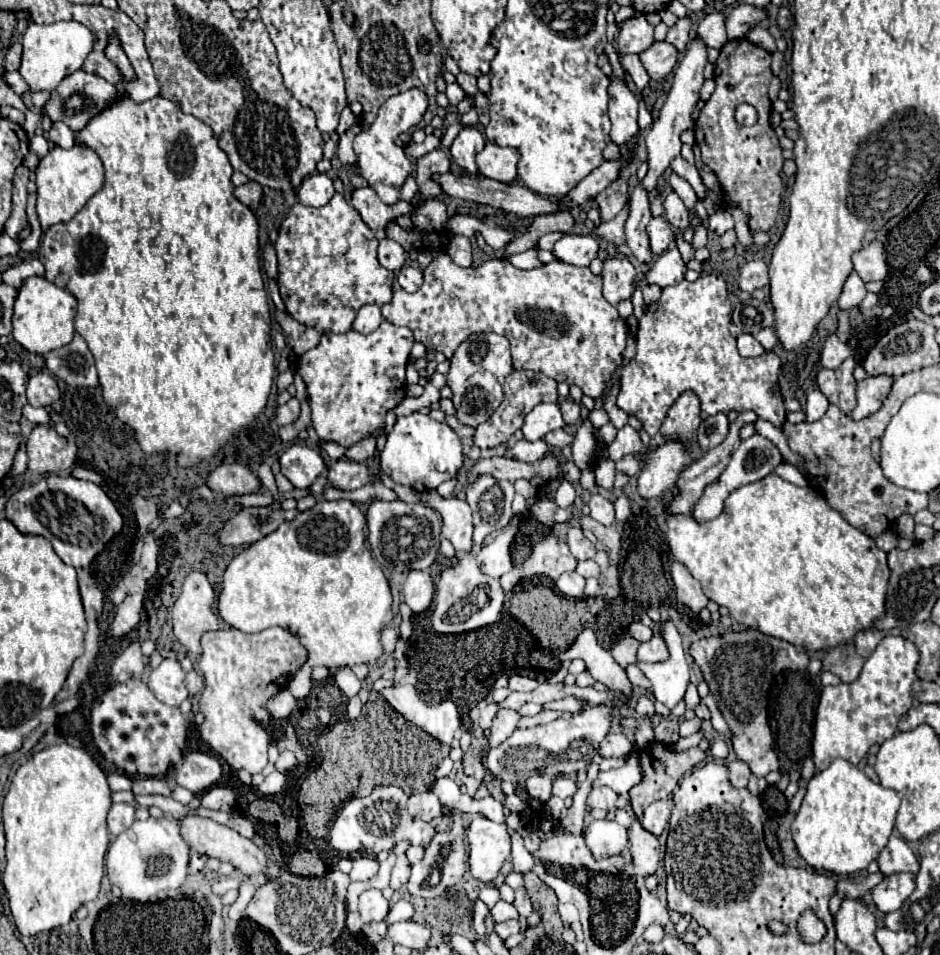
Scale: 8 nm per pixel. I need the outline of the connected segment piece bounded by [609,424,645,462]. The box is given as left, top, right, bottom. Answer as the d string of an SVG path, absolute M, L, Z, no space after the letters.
M625 424L619 432L617 432L617 438L609 444L609 458L613 462L621 460L625 454L631 454L631 452L645 452L643 446L641 446L641 438L639 438L639 432L635 428L631 428L629 424Z

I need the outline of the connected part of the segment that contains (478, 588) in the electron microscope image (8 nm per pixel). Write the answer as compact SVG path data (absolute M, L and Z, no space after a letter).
M465 554L455 566L441 572L435 594L435 608L431 616L431 628L439 634L461 634L495 624L503 610L503 588L499 580L485 576L475 560L475 554Z

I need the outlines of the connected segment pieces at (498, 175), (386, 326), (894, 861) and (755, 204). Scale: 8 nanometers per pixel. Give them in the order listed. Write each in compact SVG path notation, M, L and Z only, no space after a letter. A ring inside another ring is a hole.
M487 142L483 152L477 154L479 172L497 182L513 182L517 178L517 162L521 154L513 148L501 148L493 142Z
M383 320L381 326L371 334L359 334L355 330L345 334L323 334L319 346L299 356L297 372L307 386L307 402L311 406L313 428L323 442L331 440L343 448L349 448L385 424L387 410L393 410L405 398L405 366L411 346L413 332L409 328L401 328Z
M891 834L877 862L879 862L879 870L885 876L897 874L897 872L917 872L919 870L913 850L907 846L907 842L899 834Z
M731 40L721 48L715 64L715 92L705 102L695 122L695 142L701 148L703 162L717 174L727 200L735 202L747 216L751 230L769 230L779 214L781 206L781 146L775 132L769 126L771 102L767 88L773 78L771 54L747 40ZM747 102L755 106L759 122L753 128L739 126L733 118L737 104Z

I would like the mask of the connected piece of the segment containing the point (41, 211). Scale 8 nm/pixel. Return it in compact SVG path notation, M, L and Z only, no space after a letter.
M75 144L69 150L61 150L61 146L55 146L49 150L45 158L41 158L37 170L35 170L35 184L37 184L37 214L43 232L57 224L57 222L69 222L83 206L85 202L101 190L103 186L103 162L99 156L85 144Z

